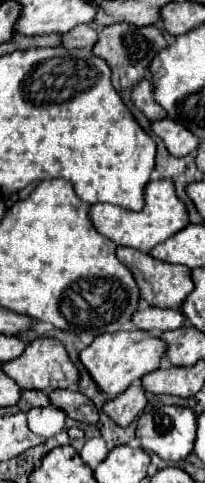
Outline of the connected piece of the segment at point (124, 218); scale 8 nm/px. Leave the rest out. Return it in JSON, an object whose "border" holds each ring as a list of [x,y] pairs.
{"border":[[[159,179],[159,181],[147,183],[145,207],[141,211],[133,213],[133,211],[125,211],[117,205],[97,203],[89,209],[89,219],[91,219],[93,227],[101,235],[111,239],[115,245],[133,247],[133,249],[143,251],[143,253],[149,253],[157,243],[163,243],[167,237],[175,235],[177,231],[181,231],[189,223],[187,221],[187,207],[177,199],[175,189],[173,189],[173,181],[169,181],[169,179]]]}

